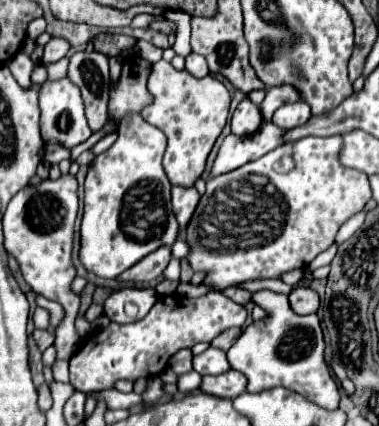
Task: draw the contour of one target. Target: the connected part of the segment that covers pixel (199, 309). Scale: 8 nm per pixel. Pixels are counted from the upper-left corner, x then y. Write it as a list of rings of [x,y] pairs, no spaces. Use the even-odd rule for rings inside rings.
[[[210,291],[196,299],[184,295],[158,297],[156,305],[140,323],[110,323],[106,329],[100,329],[90,339],[82,341],[82,345],[70,359],[70,383],[78,391],[88,393],[108,389],[118,379],[136,381],[138,377],[154,377],[166,369],[168,359],[178,349],[194,347],[200,341],[210,343],[224,329],[242,327],[244,321],[246,309],[220,291]]]

